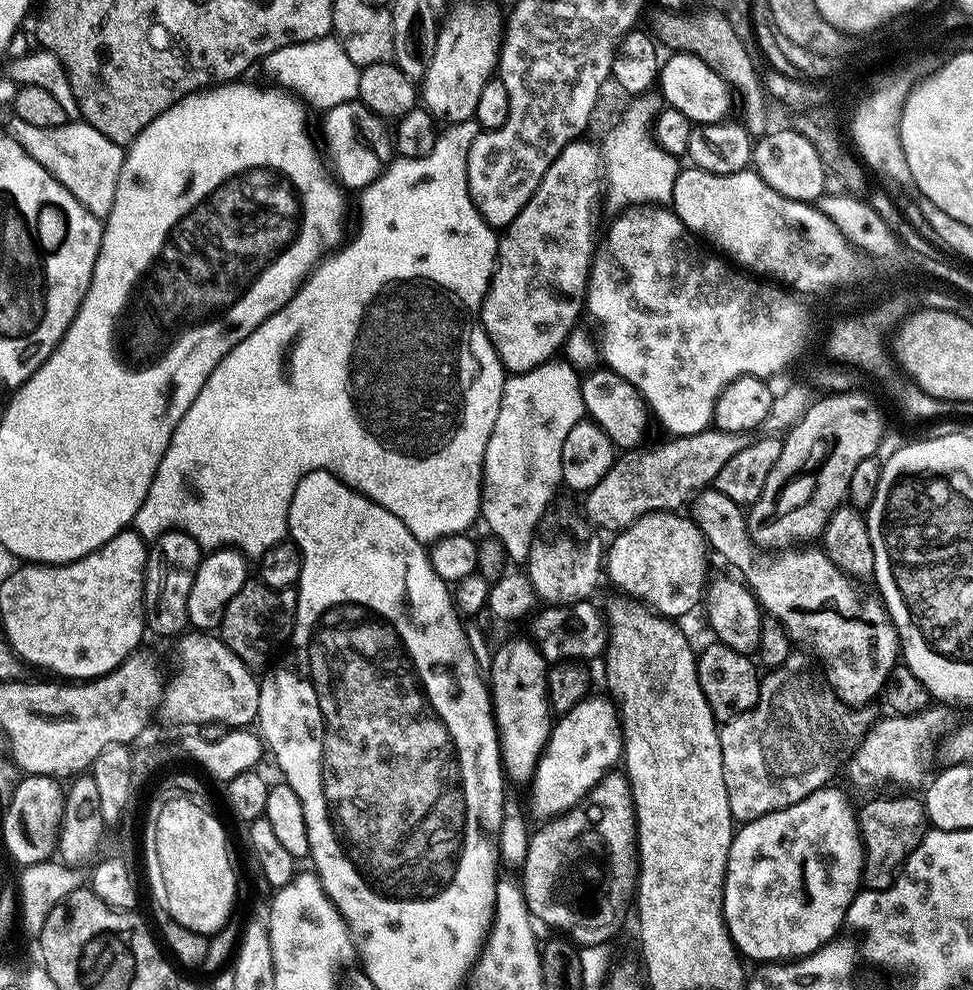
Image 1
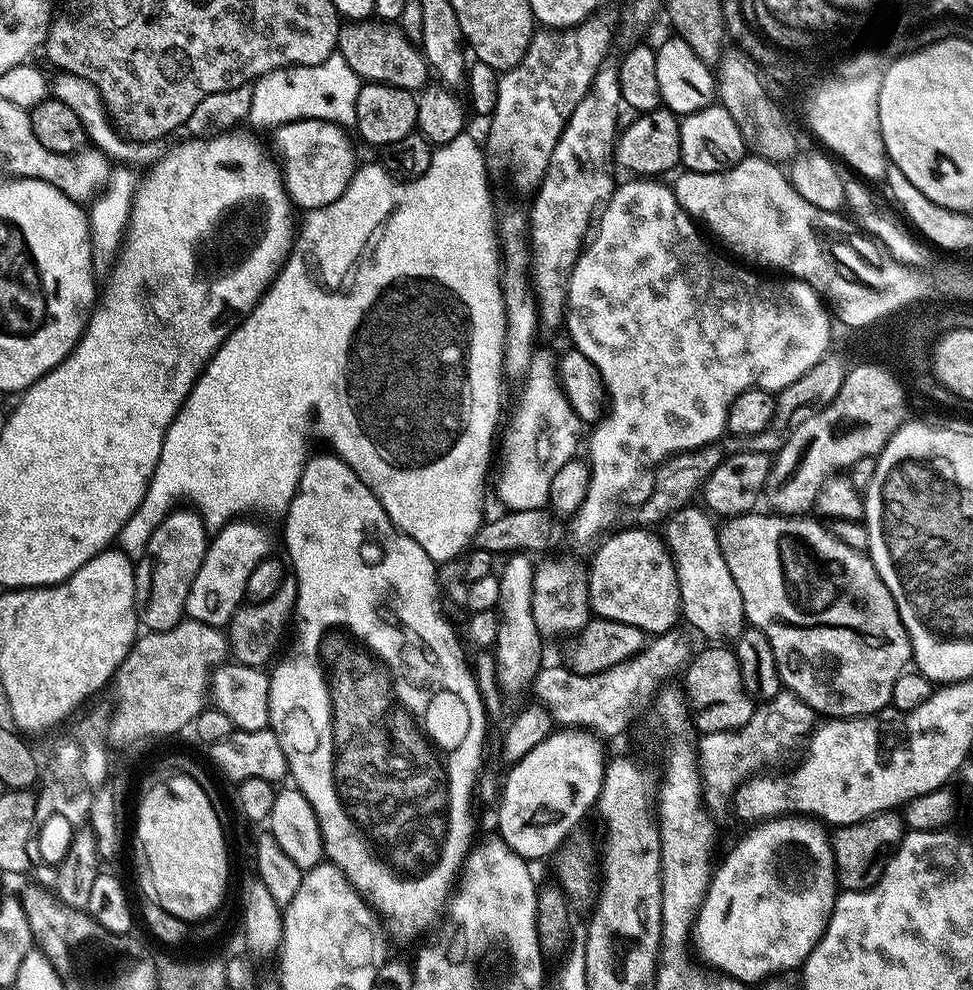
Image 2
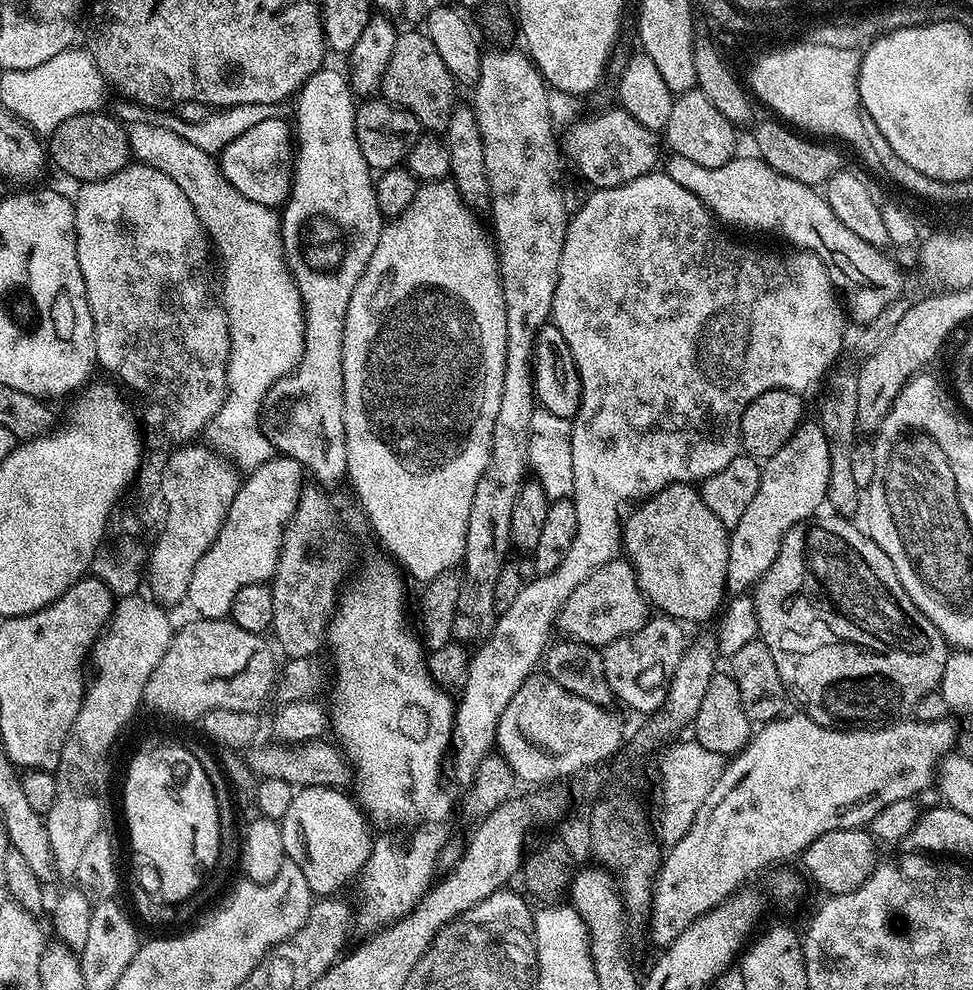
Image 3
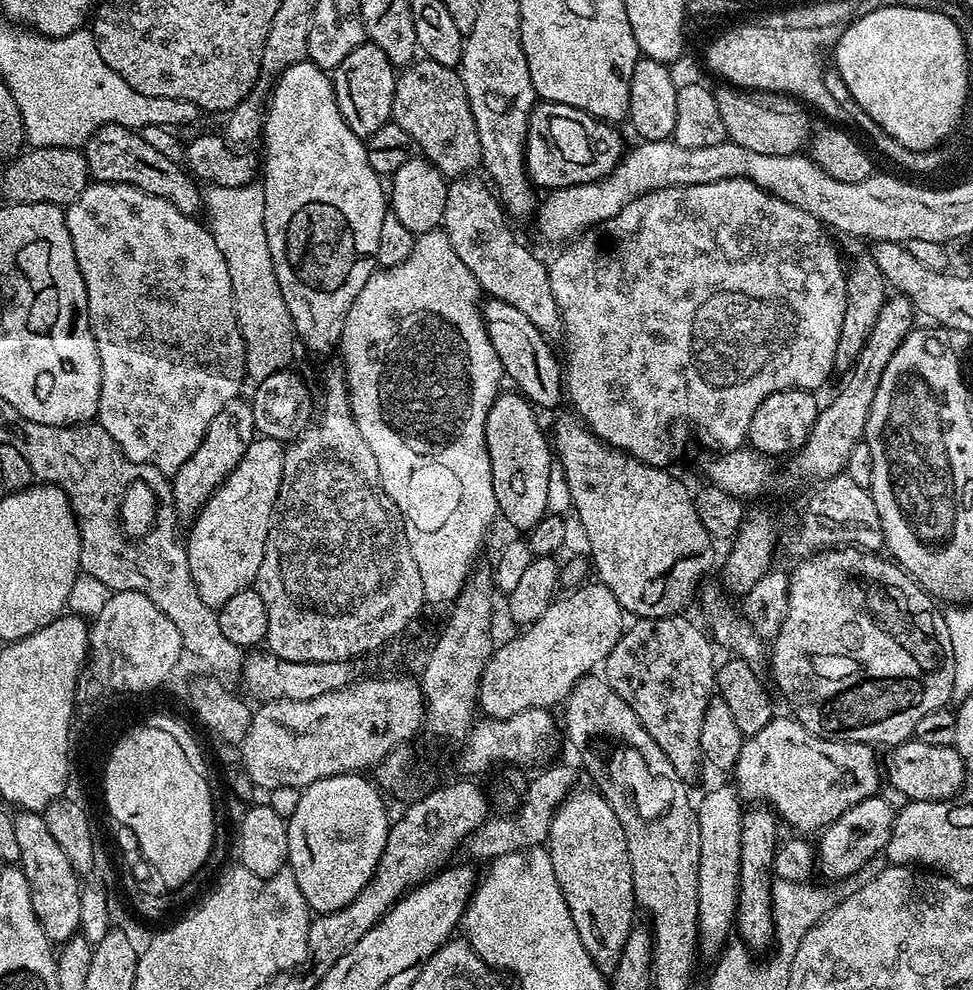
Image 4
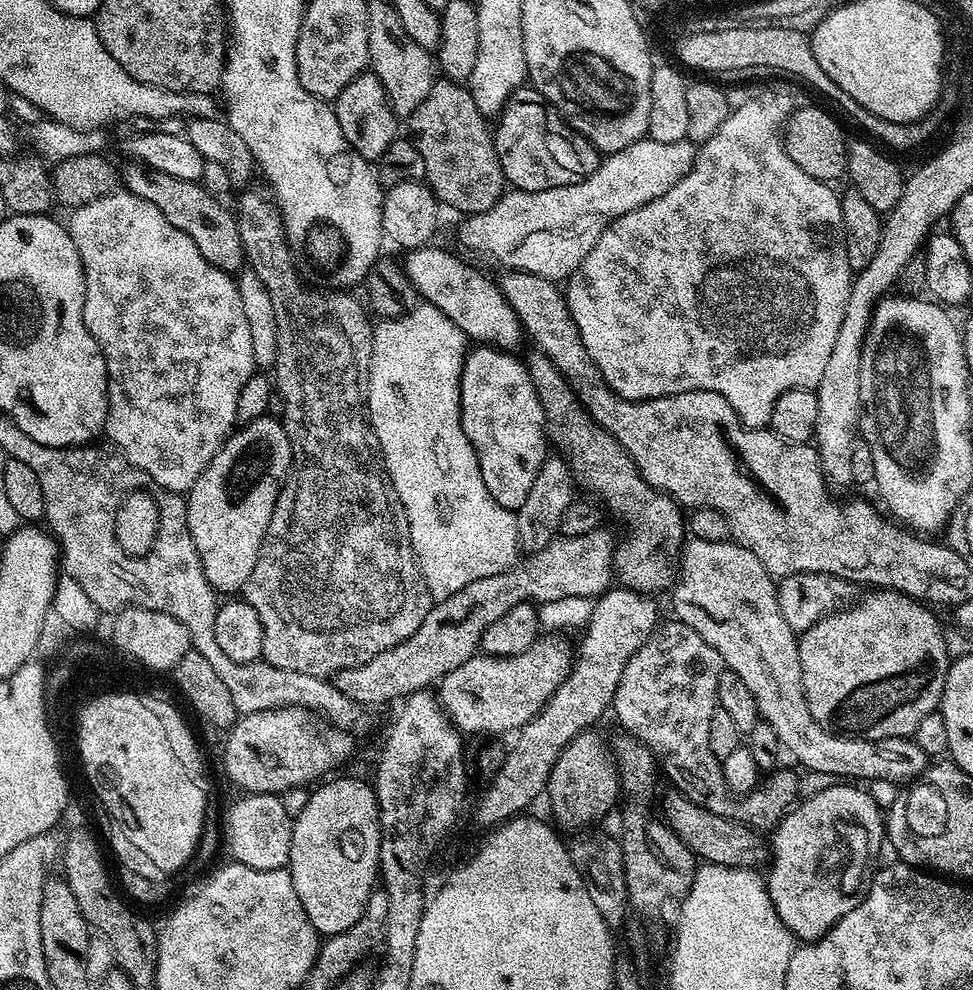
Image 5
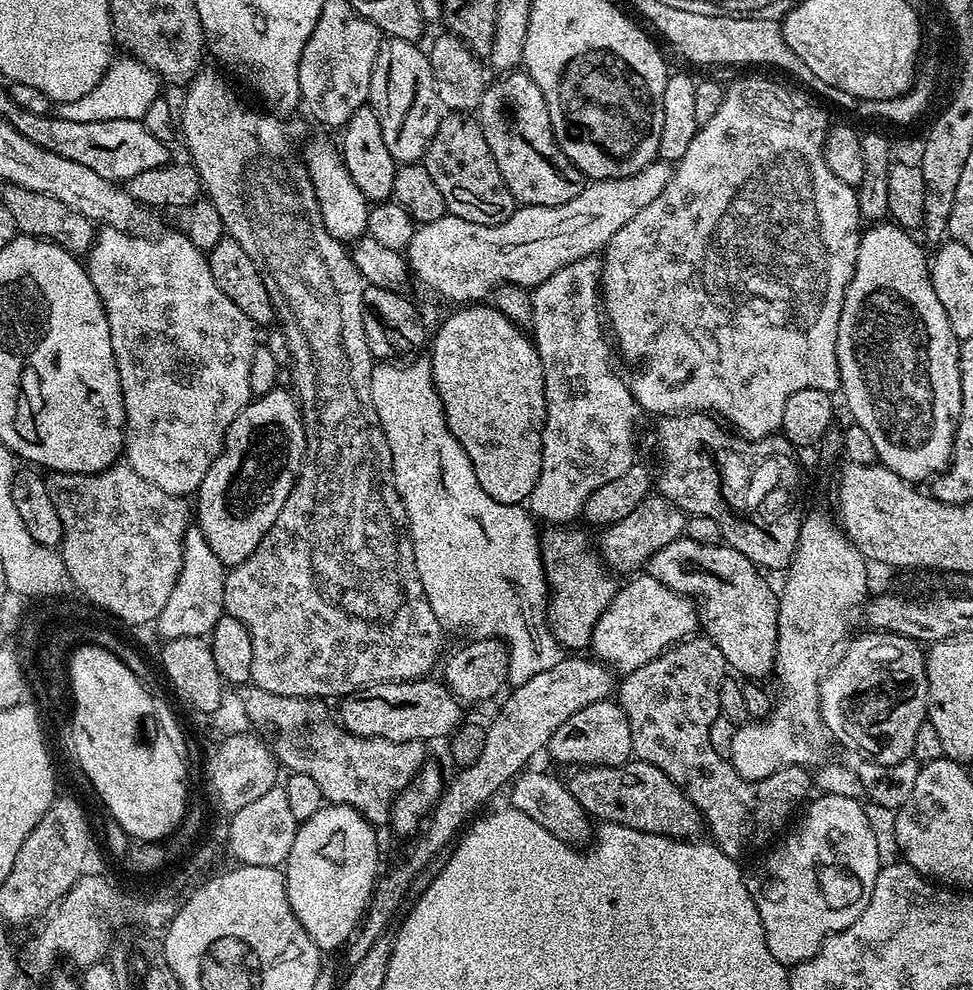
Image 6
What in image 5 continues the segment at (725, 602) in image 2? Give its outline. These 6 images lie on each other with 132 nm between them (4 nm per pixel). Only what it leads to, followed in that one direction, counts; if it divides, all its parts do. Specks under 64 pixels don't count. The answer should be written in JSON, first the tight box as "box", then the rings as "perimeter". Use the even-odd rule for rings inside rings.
{"box":[526,350,686,596],"perimeter":[[[532,350],[526,356],[526,363],[544,411],[547,439],[551,447],[553,444],[556,447],[553,449],[567,460],[573,481],[579,487],[581,484],[588,488],[593,497],[600,496],[596,498],[618,517],[631,522],[628,536],[617,543],[613,556],[617,581],[629,590],[649,596],[669,589],[676,572],[676,558],[672,555],[679,553],[686,536],[686,520],[681,507],[642,479],[630,454],[626,454],[624,447],[580,407],[568,379],[544,352]]]}

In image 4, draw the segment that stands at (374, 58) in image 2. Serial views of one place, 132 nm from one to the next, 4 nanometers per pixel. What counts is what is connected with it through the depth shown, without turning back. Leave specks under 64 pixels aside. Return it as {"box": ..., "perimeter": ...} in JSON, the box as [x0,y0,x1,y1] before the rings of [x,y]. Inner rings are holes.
{"box":[391,58,482,178],"perimeter":[[[427,58],[409,64],[396,77],[391,119],[410,134],[413,145],[424,159],[445,178],[467,176],[481,167],[482,146],[478,142],[466,86],[457,69]]]}

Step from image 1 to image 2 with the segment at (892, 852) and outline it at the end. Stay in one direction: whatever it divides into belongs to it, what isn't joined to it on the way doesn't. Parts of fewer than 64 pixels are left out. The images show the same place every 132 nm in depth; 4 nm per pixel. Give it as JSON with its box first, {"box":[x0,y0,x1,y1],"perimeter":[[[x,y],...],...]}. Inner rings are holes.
{"box":[830,810,905,892],"perimeter":[[[896,810],[879,812],[862,822],[839,825],[830,836],[839,887],[850,892],[863,892],[865,888],[873,888],[880,881],[880,875],[905,831],[903,815]]]}

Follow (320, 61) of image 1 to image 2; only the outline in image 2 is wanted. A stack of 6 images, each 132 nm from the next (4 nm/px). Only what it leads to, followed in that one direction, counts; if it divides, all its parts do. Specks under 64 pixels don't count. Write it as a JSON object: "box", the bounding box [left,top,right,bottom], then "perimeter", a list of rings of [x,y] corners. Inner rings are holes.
{"box":[247,54,361,130],"perimeter":[[[339,54],[326,58],[314,66],[294,64],[291,68],[279,68],[267,72],[251,85],[252,97],[247,123],[256,128],[273,130],[281,124],[300,119],[322,119],[345,130],[356,127],[356,103],[361,86],[360,75],[350,70],[350,62]]]}

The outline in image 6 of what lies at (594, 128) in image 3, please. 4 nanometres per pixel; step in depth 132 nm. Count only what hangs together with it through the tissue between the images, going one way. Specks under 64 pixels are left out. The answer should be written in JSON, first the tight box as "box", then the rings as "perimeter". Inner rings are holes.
{"box":[478,70,586,206],"perimeter":[[[513,70],[496,79],[500,80],[493,79],[482,94],[478,119],[482,134],[486,134],[486,146],[490,146],[494,162],[498,162],[510,194],[521,205],[530,206],[562,206],[570,198],[578,198],[586,178],[557,144],[542,90],[523,70]]]}

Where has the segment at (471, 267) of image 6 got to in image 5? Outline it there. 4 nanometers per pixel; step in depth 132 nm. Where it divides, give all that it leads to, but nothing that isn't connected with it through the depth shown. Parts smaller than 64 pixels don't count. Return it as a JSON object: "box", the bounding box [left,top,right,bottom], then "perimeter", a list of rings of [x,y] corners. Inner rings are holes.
{"box":[460,138,697,282],"perimeter":[[[645,138],[626,146],[626,150],[605,155],[598,170],[594,170],[594,174],[590,174],[582,182],[537,192],[505,191],[497,204],[490,206],[490,210],[461,219],[464,221],[460,224],[460,244],[488,260],[493,260],[500,270],[529,272],[553,282],[567,281],[578,270],[586,254],[594,250],[594,242],[598,242],[606,226],[614,223],[622,214],[630,214],[630,210],[638,210],[646,206],[646,202],[654,202],[654,198],[666,194],[670,186],[686,178],[686,174],[694,166],[697,151],[697,145],[689,139],[654,142]]]}

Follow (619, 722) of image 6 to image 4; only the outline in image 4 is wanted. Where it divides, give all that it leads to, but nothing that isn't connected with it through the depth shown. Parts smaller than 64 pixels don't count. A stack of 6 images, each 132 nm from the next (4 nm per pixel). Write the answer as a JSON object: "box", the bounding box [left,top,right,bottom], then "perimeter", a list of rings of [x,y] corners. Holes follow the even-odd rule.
{"box":[546,787,638,974],"perimeter":[[[577,787],[556,808],[546,847],[554,878],[562,890],[562,898],[566,898],[586,954],[590,954],[600,972],[610,974],[622,958],[638,905],[626,830],[622,830],[622,822],[618,822],[618,814],[614,814],[607,798],[599,790],[588,788]]]}

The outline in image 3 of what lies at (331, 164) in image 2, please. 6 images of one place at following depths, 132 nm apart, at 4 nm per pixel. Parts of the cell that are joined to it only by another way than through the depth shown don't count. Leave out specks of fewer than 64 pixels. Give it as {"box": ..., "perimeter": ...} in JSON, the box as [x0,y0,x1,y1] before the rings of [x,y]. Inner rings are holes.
{"box":[218,116,294,209],"perimeter":[[[271,116],[258,122],[246,134],[234,138],[218,154],[220,173],[250,202],[258,202],[270,209],[281,207],[288,198],[291,188],[291,172],[294,162],[294,136],[291,125],[278,116]]]}

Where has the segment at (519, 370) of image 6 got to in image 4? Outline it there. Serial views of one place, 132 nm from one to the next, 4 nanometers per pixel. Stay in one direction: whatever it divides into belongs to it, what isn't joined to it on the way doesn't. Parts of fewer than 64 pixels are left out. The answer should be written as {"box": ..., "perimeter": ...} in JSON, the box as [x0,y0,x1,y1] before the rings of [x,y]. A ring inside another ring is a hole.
{"box":[486,390,554,530],"perimeter":[[[512,390],[501,391],[486,414],[486,450],[490,454],[490,470],[494,482],[494,498],[501,517],[504,516],[516,528],[530,530],[548,512],[546,494],[550,487],[550,470],[554,466],[554,452],[549,437],[536,421],[537,409],[523,396]]]}

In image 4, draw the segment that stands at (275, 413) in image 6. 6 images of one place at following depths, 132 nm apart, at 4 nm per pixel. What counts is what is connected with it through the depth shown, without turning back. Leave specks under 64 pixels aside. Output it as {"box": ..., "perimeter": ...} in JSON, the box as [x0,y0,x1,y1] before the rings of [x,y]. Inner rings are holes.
{"box":[186,436,285,610],"perimeter":[[[260,436],[252,441],[238,466],[191,521],[192,533],[186,536],[190,578],[194,578],[194,586],[206,606],[218,610],[234,594],[255,585],[282,482],[284,449],[285,445],[274,438]]]}

